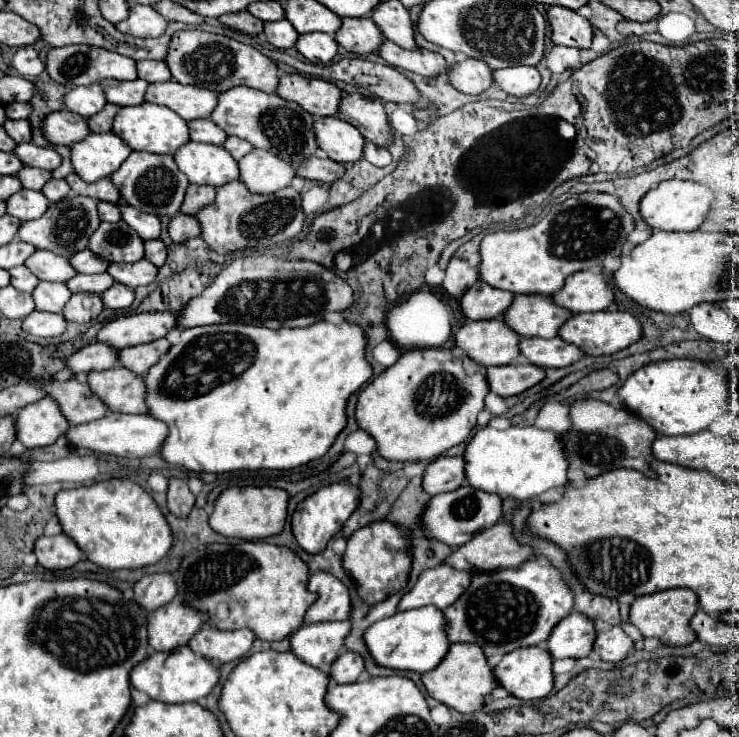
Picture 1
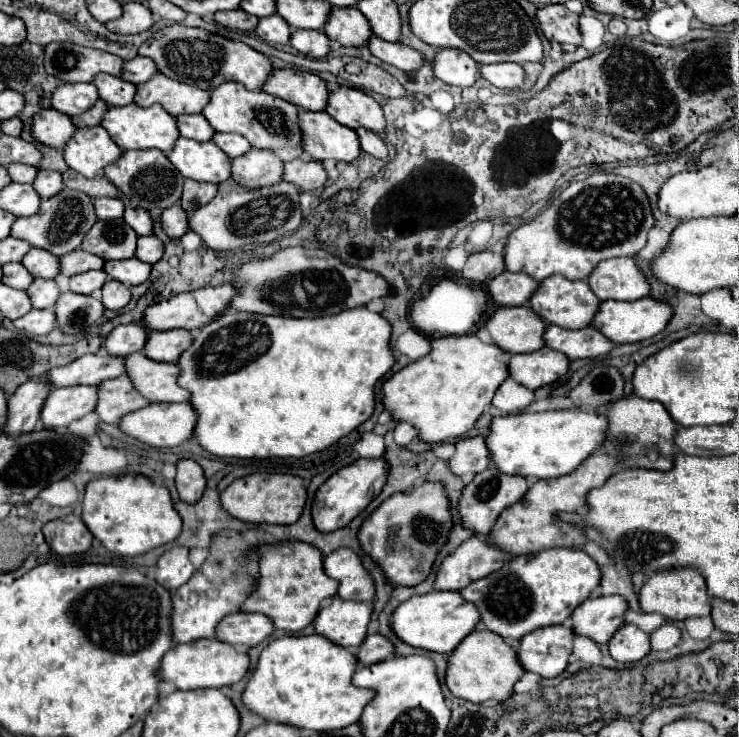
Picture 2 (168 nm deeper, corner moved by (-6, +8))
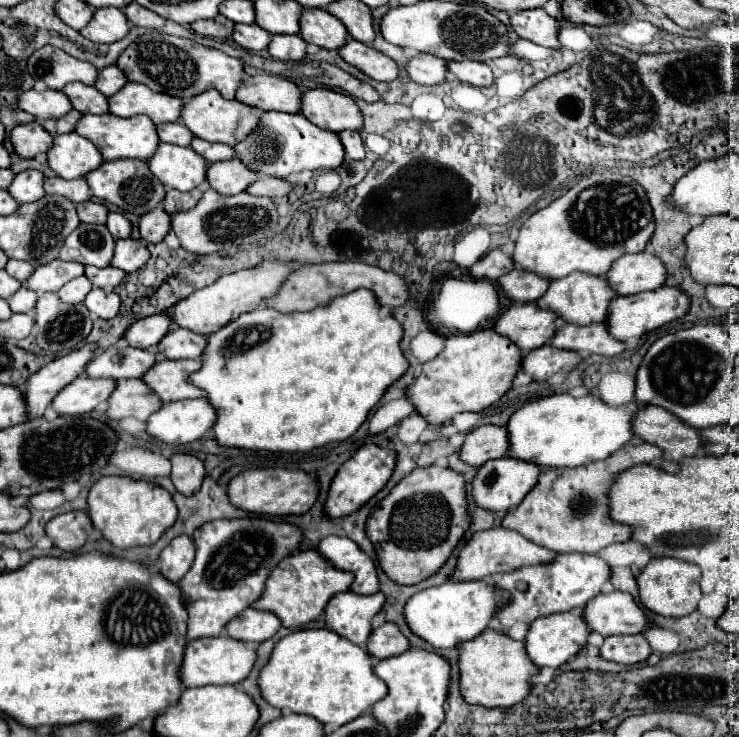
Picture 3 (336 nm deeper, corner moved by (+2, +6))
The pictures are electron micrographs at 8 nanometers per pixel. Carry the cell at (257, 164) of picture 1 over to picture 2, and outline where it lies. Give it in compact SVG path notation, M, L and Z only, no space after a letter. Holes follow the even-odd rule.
M250 149L248 153L232 159L232 179L248 189L268 187L282 181L284 163L274 151Z

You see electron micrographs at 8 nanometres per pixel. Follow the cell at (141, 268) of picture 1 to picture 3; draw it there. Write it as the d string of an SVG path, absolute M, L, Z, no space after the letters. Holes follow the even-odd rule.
M86 267L84 275L90 279L94 287L100 287L100 289L114 289L126 277L124 271L114 269L114 267L102 267L102 269Z

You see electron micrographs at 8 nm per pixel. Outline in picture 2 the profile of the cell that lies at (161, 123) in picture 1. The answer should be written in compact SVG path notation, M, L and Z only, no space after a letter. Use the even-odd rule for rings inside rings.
M136 103L124 105L124 107L110 107L104 115L102 121L104 129L110 133L114 143L122 149L150 149L156 147L164 153L172 151L172 145L178 141L180 131L176 125L176 117L172 117L168 111L164 111L162 105L152 105L152 107L140 107Z

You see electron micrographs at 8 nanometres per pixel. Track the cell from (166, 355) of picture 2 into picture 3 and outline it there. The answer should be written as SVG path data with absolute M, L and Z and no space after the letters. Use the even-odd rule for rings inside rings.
M188 329L170 331L156 347L162 359L196 359L204 353L206 337Z

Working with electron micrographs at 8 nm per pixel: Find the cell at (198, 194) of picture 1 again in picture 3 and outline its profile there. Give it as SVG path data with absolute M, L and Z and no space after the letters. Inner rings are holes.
M166 189L162 209L170 215L174 215L178 211L188 211L198 203L200 197L202 197L202 189L192 189L188 193L182 193L182 191L176 191L176 189Z

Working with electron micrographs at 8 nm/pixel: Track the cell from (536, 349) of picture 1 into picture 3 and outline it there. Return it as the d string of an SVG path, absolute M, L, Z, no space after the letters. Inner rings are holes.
M564 323L552 337L550 345L558 349L572 349L578 353L600 353L606 357L620 355L626 349L626 343L616 341L608 333L606 323L594 323L588 327Z

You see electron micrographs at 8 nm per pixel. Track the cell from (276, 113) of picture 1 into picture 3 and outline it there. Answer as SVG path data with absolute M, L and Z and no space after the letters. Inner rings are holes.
M214 89L204 91L204 93L200 93L200 95L184 101L180 119L194 133L194 137L200 137L204 141L224 143L224 145L236 145L236 143L240 143L248 135L248 131L252 131L252 127L258 125L258 117L254 115L252 107L248 107L248 105L236 101L236 99L226 101Z

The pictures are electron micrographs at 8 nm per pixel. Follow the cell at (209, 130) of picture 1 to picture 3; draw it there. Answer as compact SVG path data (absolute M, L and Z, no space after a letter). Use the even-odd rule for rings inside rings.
M180 121L156 125L156 131L158 131L158 137L162 143L172 143L172 145L180 145L180 147L188 147L194 137Z

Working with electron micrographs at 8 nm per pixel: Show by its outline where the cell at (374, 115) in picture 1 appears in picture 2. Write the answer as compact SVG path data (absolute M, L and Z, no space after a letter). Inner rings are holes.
M338 87L330 93L326 111L342 125L350 129L370 129L374 133L384 133L386 117L382 107L362 89L356 87Z

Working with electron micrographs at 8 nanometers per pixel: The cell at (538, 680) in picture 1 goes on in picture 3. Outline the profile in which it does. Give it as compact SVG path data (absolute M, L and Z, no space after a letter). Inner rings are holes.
M564 611L564 613L556 613L556 615L546 615L546 617L540 617L540 619L532 621L530 631L526 635L526 651L528 651L530 659L538 667L554 667L554 669L558 669L570 657L578 655L578 651L588 641L588 633L590 633L590 629L588 629L586 621L584 621L582 613Z

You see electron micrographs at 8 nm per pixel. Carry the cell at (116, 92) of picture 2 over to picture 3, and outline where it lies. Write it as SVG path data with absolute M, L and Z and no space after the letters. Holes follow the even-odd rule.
M68 83L64 89L64 95L68 95L72 109L84 113L94 113L94 115L102 115L108 113L108 99L96 91L96 87L90 85L82 85L82 83Z

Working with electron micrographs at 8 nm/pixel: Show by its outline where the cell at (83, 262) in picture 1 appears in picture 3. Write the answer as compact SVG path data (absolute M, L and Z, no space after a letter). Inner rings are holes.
M54 259L52 263L36 267L34 273L24 281L24 287L36 293L50 293L50 291L56 293L62 285L66 285L70 279L80 275L84 275L84 265Z

